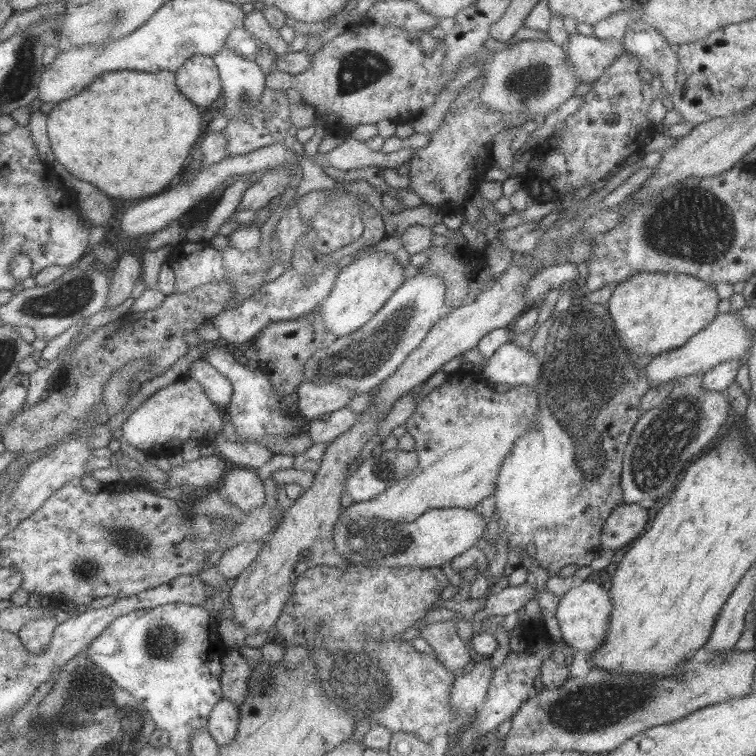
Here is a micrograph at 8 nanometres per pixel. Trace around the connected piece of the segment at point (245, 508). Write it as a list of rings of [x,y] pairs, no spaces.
[[[249,467],[230,469],[218,484],[217,491],[242,512],[252,512],[266,500],[263,480],[256,470]]]

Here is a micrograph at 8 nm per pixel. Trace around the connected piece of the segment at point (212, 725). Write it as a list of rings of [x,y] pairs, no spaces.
[[[223,696],[210,711],[208,733],[219,746],[226,746],[232,744],[232,740],[236,740],[238,724],[240,724],[239,707]]]

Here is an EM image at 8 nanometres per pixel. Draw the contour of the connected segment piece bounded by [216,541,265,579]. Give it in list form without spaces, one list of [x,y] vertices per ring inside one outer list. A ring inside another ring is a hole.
[[[264,541],[239,542],[236,546],[226,549],[223,557],[216,564],[217,571],[227,579],[240,576],[255,562],[264,545]]]

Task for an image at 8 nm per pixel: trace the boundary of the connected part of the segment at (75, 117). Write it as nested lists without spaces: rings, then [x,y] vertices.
[[[195,54],[176,73],[158,71],[148,74],[134,70],[107,72],[94,79],[82,94],[57,102],[47,114],[47,133],[56,163],[77,179],[92,182],[108,196],[136,200],[162,193],[164,188],[172,186],[170,182],[184,168],[184,162],[190,156],[190,144],[194,146],[198,136],[203,134],[202,110],[214,108],[222,92],[220,75],[212,56]]]

